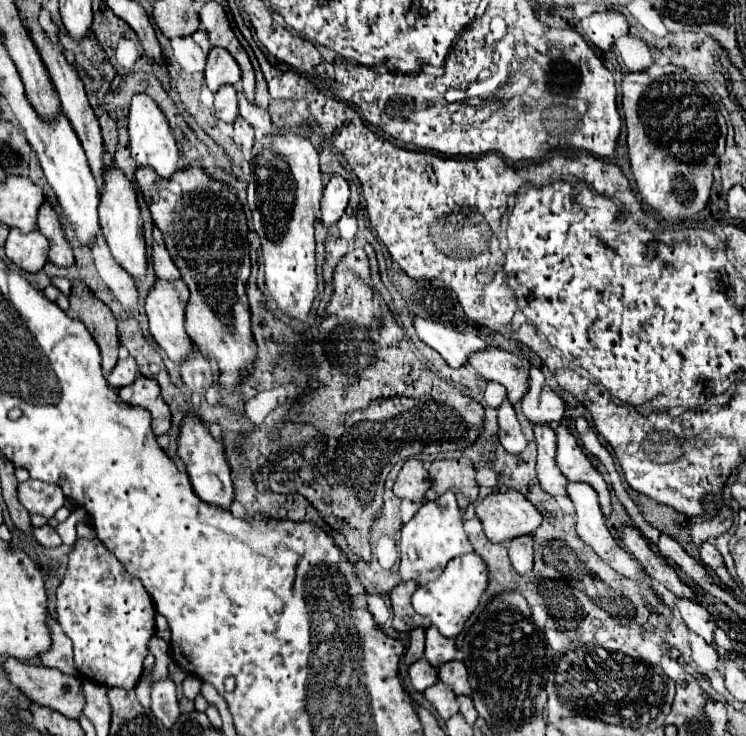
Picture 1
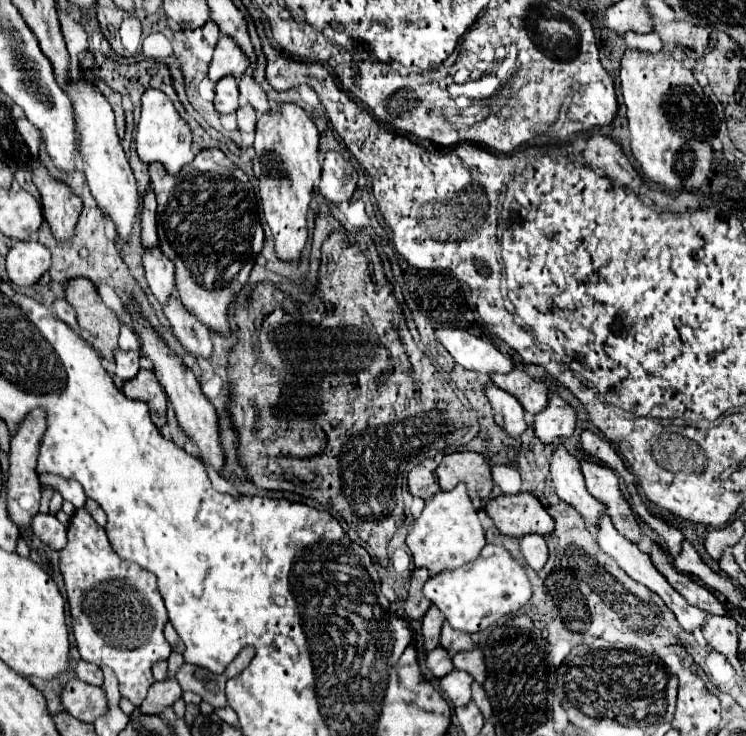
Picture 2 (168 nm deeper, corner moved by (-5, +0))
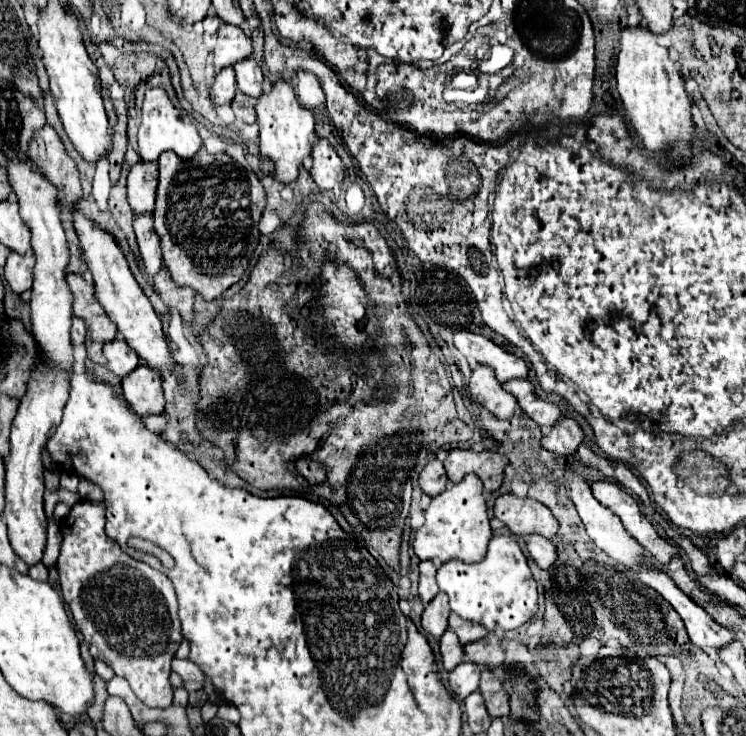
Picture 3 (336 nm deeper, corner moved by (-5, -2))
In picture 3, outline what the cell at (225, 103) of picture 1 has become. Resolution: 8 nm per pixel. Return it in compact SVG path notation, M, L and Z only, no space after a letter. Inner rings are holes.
M222 69L216 73L212 85L210 85L210 99L214 105L228 105L234 99L236 93L236 81L234 81L234 69Z

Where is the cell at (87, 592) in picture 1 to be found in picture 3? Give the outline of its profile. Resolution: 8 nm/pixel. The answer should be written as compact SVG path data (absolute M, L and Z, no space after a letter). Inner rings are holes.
M84 499L84 501L78 501L72 507L72 511L60 521L60 533L64 535L60 557L58 557L62 597L72 611L78 631L90 643L92 657L108 663L118 677L124 677L130 683L134 695L142 703L146 703L148 707L168 709L172 705L170 661L174 659L178 645L184 639L180 629L180 619L178 619L178 603L176 603L174 585L164 573L126 555L118 547L118 543L106 535L104 511L106 511L104 501L92 503Z

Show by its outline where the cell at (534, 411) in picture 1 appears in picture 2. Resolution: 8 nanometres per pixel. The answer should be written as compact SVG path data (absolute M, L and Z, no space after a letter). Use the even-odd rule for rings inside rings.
M550 393L548 405L534 417L534 431L542 443L554 443L556 439L570 437L576 427L576 411L560 399L558 393Z

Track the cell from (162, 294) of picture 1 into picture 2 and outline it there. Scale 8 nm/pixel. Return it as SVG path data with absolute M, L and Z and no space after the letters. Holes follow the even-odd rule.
M152 249L144 253L144 269L146 269L146 281L152 291L152 295L158 299L158 303L164 307L170 297L176 295L176 269L170 259L162 255L160 249Z

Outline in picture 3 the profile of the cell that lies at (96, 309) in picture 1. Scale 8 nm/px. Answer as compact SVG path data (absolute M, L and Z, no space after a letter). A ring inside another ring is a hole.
M68 273L66 279L74 293L74 315L80 317L88 329L88 335L86 335L88 359L98 365L106 365L102 345L108 341L114 341L116 325L114 321L110 321L102 305L98 305L92 283L88 283L82 275L74 275L74 273Z

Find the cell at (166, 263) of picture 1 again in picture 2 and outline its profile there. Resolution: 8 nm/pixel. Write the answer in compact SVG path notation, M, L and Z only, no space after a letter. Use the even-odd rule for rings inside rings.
M148 189L144 197L144 209L142 209L142 243L146 249L156 249L158 233L156 233L156 199L154 191Z

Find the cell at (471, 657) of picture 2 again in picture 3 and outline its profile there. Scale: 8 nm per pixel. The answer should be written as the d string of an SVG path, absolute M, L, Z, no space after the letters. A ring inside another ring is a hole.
M488 633L486 637L482 637L482 641L476 641L474 645L464 645L464 653L468 661L490 669L498 669L506 659L502 639L496 633Z

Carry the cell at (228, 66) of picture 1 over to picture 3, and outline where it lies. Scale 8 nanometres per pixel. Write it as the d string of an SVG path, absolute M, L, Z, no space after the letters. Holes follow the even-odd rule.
M220 25L218 43L214 49L214 65L220 71L222 67L234 65L252 53L252 39L244 33L244 29L234 25Z

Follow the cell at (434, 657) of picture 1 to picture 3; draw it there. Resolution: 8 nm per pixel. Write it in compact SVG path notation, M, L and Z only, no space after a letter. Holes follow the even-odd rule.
M456 613L450 615L450 629L458 635L462 645L478 641L478 639L486 637L486 633L488 633L486 629L482 629L482 625L474 625L474 621L462 621Z

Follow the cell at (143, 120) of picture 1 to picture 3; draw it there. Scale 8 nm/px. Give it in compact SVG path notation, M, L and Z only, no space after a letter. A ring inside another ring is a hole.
M152 87L146 91L144 97L144 105L142 105L142 125L138 131L138 147L140 147L140 155L144 161L156 161L160 153L164 151L174 151L180 159L192 159L198 149L202 147L202 139L198 135L196 125L182 115L170 101L170 97L166 95L164 89Z

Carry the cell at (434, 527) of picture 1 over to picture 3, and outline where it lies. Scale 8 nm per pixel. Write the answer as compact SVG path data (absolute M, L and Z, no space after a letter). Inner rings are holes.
M470 473L460 483L448 485L446 491L432 499L430 507L426 509L426 523L416 531L412 547L422 561L434 559L436 563L446 563L450 559L462 559L464 563L476 563L486 555L490 537L492 529L484 499L484 485L480 477Z

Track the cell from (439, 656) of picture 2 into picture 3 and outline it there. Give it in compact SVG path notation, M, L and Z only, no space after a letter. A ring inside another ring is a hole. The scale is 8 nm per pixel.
M446 629L446 633L440 637L440 655L442 655L442 663L446 671L452 671L458 663L464 661L464 653L462 653L462 645L458 641L458 635L452 629Z

